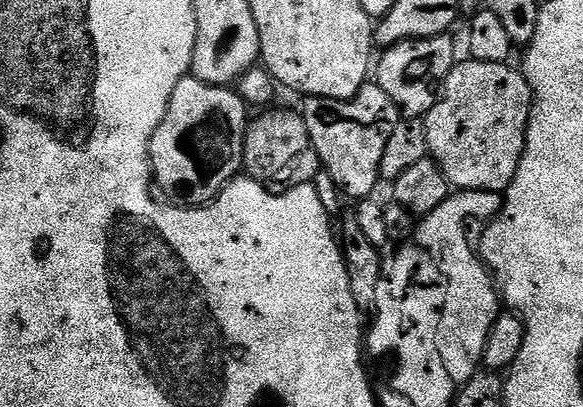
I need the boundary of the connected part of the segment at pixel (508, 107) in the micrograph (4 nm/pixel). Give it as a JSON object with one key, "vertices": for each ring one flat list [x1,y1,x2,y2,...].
{"vertices":[[461,59,444,80,436,105,423,117,429,157,436,161,442,174,446,174,453,189,503,194,508,191,510,182,514,182,514,174,518,174,532,113,532,91,523,71,516,69,515,72,510,65,508,62,495,64]]}

